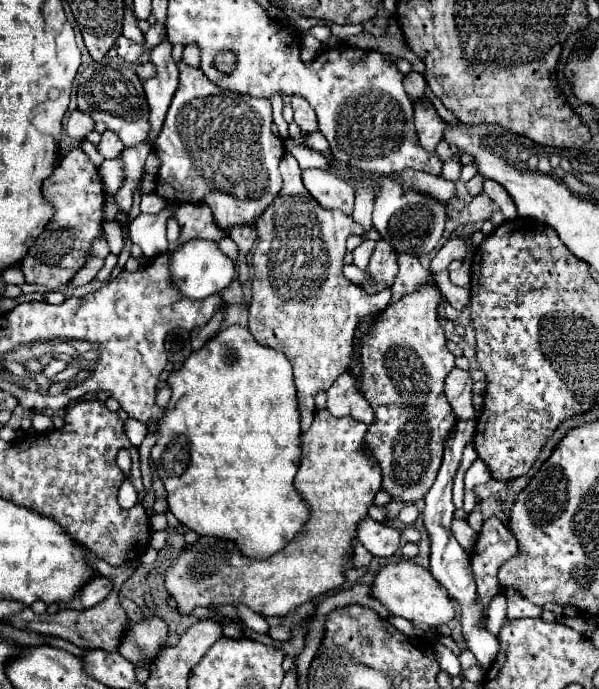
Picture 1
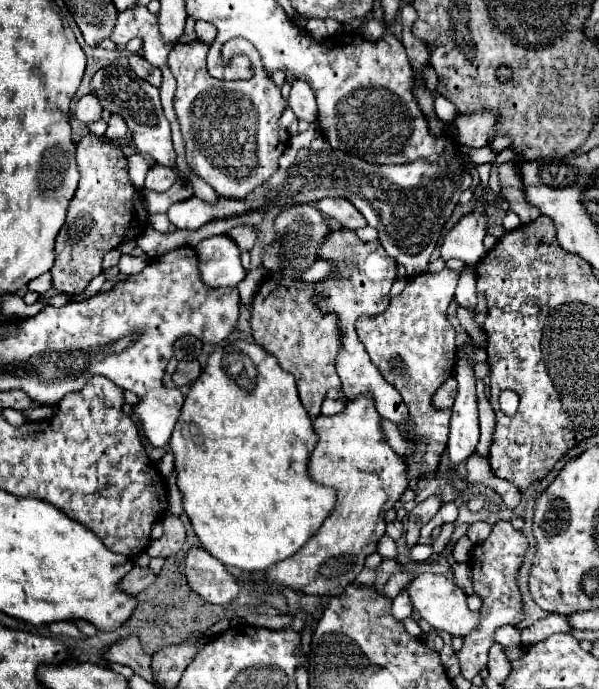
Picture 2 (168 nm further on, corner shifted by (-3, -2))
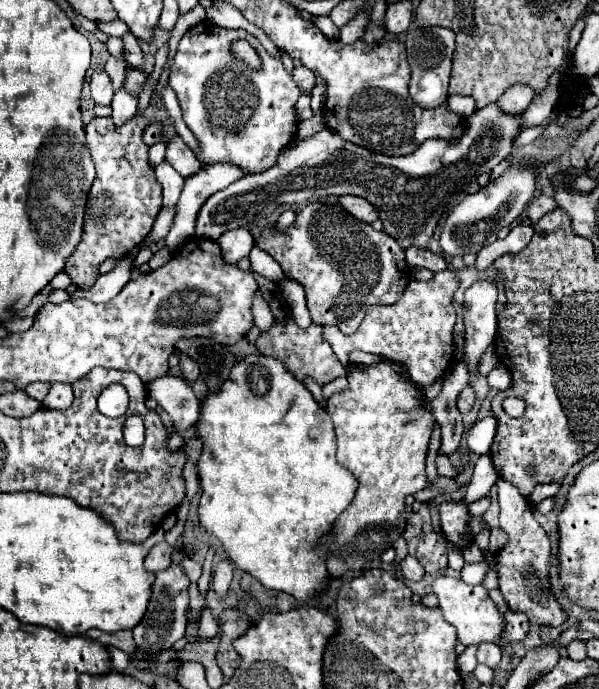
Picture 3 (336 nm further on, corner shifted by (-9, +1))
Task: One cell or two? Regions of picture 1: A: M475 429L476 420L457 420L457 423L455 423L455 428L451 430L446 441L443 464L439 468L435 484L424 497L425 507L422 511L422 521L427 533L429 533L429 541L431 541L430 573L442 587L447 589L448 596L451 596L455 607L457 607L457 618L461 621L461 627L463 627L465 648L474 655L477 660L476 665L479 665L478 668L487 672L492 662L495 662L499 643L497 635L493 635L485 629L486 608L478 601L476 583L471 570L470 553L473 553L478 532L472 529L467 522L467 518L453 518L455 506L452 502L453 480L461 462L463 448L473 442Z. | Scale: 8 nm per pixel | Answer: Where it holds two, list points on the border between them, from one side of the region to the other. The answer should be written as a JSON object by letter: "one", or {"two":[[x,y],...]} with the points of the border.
{"A":{"two":[[453,518],[449,526],[452,536],[469,553]]}}

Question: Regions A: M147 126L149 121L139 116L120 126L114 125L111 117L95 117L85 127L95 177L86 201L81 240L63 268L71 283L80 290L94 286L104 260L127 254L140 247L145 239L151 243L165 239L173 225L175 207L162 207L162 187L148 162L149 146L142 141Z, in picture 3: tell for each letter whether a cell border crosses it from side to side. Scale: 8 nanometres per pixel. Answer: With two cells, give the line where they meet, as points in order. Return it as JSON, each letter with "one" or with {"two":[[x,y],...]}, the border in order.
{"A":{"two":[[163,207],[157,213],[147,238]]}}

